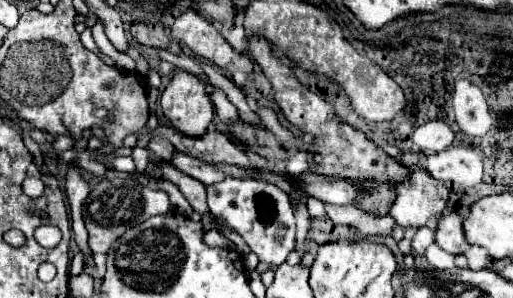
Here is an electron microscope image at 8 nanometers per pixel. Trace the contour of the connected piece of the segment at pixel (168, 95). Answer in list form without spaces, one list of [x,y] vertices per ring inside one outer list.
[[[175,68],[171,82],[161,94],[161,108],[179,132],[191,136],[207,132],[215,114],[207,86],[203,78]]]

